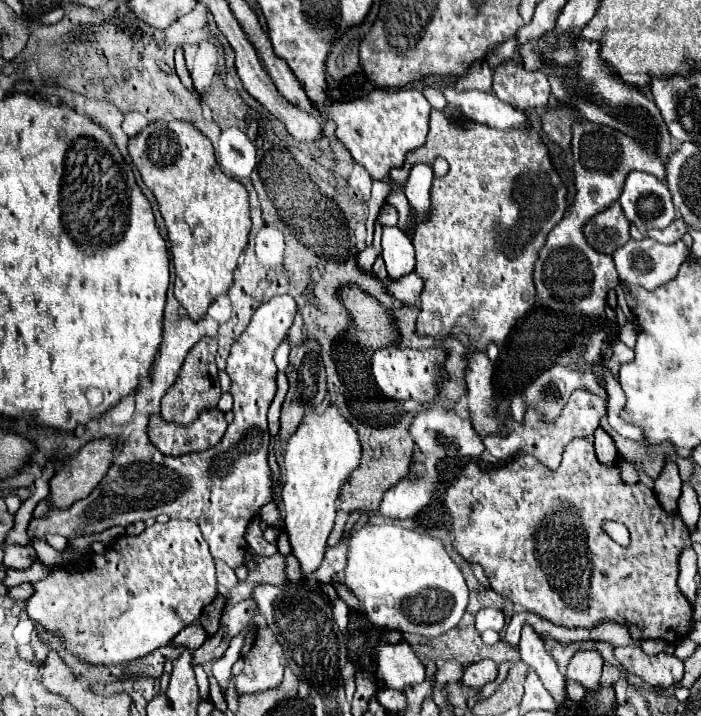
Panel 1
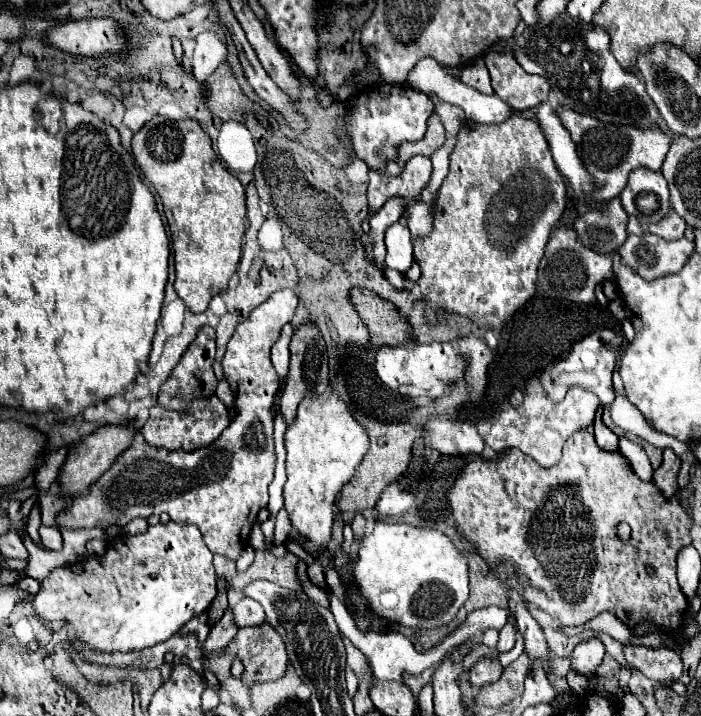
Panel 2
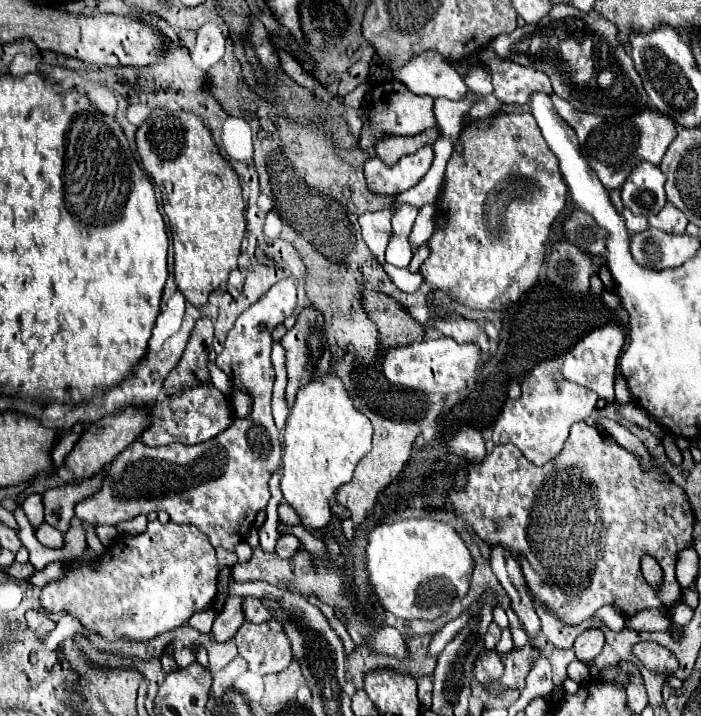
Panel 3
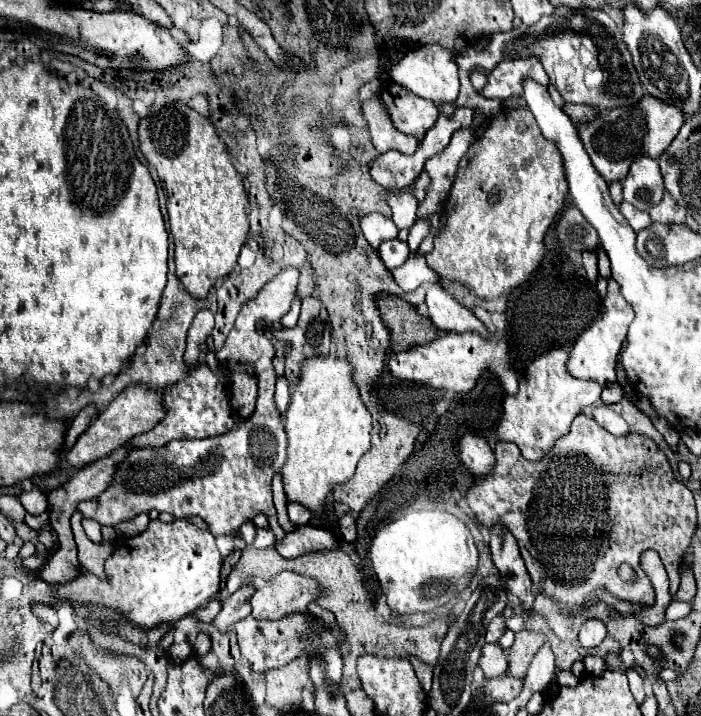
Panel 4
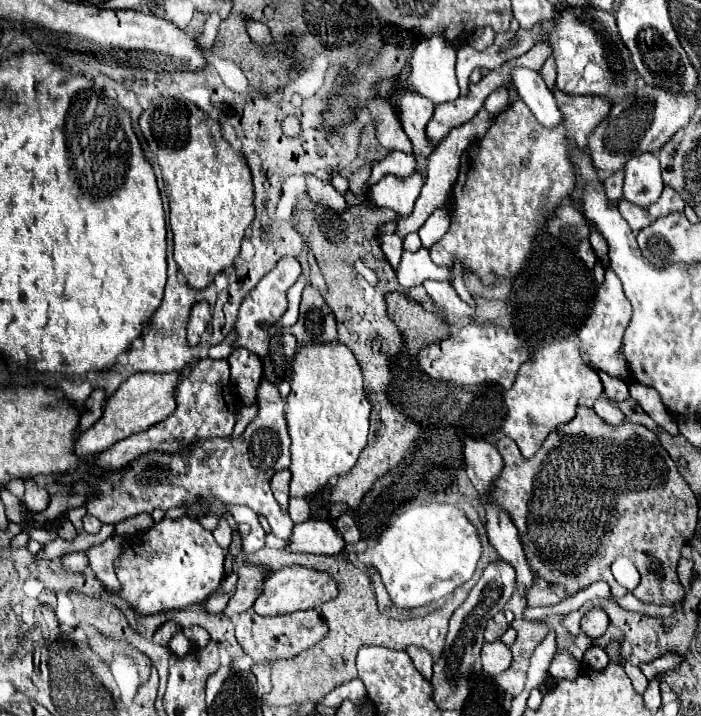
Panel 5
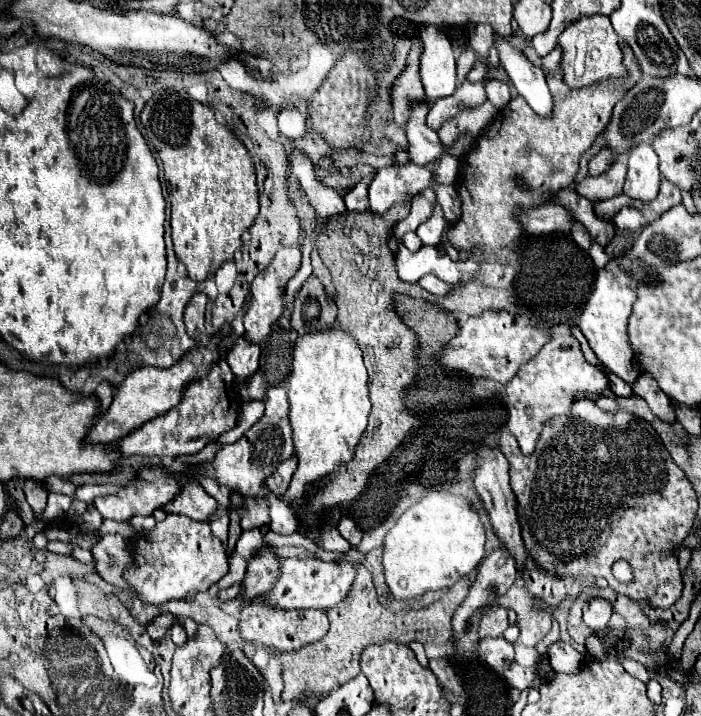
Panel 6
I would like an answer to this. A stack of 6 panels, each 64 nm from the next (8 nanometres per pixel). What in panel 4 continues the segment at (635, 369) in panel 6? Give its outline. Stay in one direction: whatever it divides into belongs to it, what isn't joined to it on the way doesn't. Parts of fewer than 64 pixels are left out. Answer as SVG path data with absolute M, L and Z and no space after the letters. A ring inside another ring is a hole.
M608 278L606 296L602 298L602 314L590 322L590 326L580 334L580 338L572 348L572 356L568 360L568 370L572 372L572 376L592 378L602 386L608 382L616 382L616 362L632 318L634 318L634 310L620 294L618 282L614 278Z

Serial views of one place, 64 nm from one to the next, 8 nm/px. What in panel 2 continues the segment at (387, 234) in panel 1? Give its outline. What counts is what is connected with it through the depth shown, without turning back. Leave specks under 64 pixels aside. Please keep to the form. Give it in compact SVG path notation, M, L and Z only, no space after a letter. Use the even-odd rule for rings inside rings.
M404 216L394 222L386 232L386 266L398 272L406 272L414 262L412 236Z

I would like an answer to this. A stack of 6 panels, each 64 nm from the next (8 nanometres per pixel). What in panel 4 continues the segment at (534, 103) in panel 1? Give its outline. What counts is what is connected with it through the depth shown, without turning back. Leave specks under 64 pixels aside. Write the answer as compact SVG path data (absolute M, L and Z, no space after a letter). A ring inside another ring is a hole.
M538 56L520 58L520 60L504 60L504 64L498 64L490 74L488 82L482 88L482 96L486 98L510 98L520 96L520 80L524 76L532 76L534 80L540 80L540 84L548 86L548 74L542 68L542 62Z

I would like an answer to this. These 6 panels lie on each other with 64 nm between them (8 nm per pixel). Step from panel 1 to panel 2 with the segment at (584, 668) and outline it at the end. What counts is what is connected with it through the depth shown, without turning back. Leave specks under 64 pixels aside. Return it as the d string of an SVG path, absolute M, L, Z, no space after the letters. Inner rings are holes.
M592 638L592 640L586 640L586 642L580 642L570 660L572 660L572 668L586 674L586 676L592 676L594 670L600 666L602 662L602 656L604 656L604 644L598 640L598 638Z

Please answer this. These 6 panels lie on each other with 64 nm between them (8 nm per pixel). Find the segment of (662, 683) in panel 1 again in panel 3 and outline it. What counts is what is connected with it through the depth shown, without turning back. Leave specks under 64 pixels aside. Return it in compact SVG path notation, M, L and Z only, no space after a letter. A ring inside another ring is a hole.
M654 642L638 644L634 648L634 656L640 658L648 670L658 672L662 676L670 676L678 668L676 656L672 656L672 652L668 652L664 646L654 644Z

